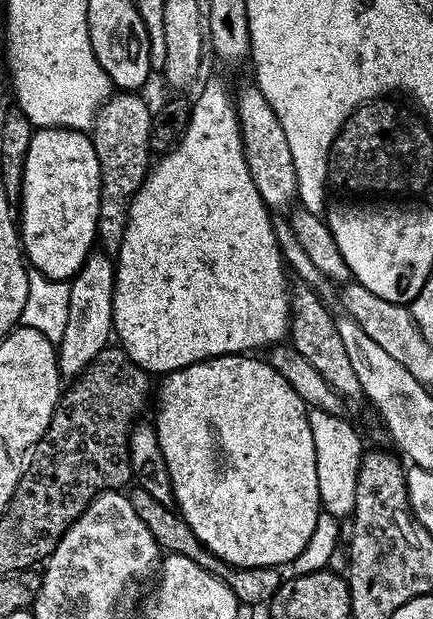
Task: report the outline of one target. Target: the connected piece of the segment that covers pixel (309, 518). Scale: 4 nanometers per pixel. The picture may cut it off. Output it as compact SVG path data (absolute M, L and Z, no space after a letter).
M238 354L235 356L213 356L209 360L200 360L186 368L180 368L168 373L161 384L161 397L157 400L157 420L155 427L159 438L159 450L163 450L163 458L167 462L167 470L171 476L171 486L177 499L176 511L187 526L211 550L227 563L236 568L277 568L285 564L292 565L293 559L307 546L311 533L322 519L323 511L319 496L318 475L315 466L315 438L311 438L311 422L309 408L305 400L295 394L295 390L274 370L268 359L256 360L253 354Z

